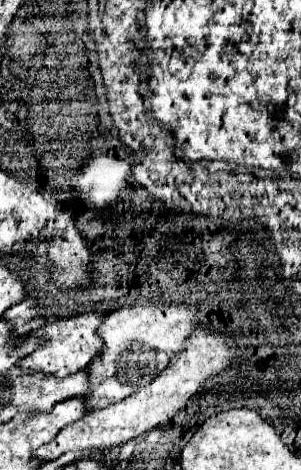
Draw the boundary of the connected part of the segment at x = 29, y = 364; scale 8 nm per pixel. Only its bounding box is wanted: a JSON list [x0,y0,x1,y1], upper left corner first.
[19,312,107,378]

